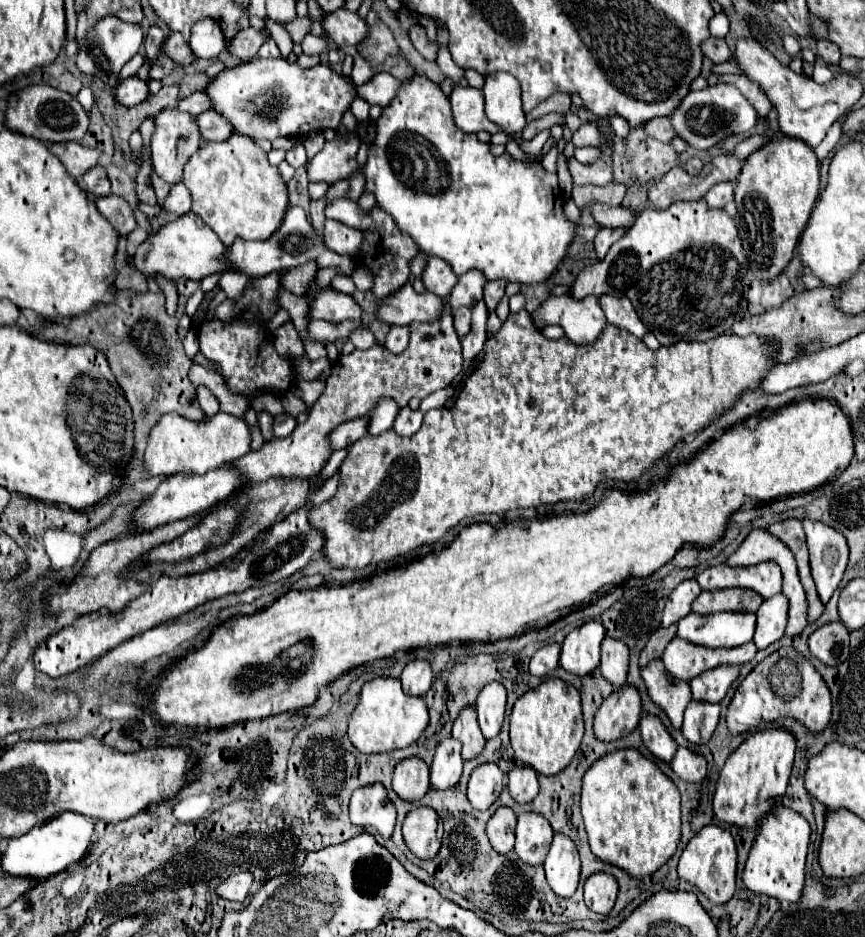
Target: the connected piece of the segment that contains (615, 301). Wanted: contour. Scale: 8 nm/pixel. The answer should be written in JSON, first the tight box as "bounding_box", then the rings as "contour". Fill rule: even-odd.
{"bounding_box":[601,295,647,339],"contour":[[[603,295],[601,299],[605,317],[609,323],[619,325],[623,329],[627,329],[629,333],[635,333],[639,339],[647,333],[645,325],[641,323],[637,311],[633,309],[631,301],[627,301],[627,297],[611,297],[611,295]]]}

